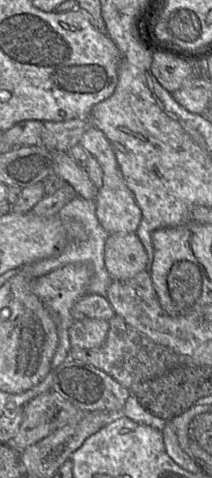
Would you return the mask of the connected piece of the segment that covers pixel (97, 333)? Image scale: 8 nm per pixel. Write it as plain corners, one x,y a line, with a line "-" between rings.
83,318
73,322
69,329
72,348
94,349
101,347
110,329
109,321

